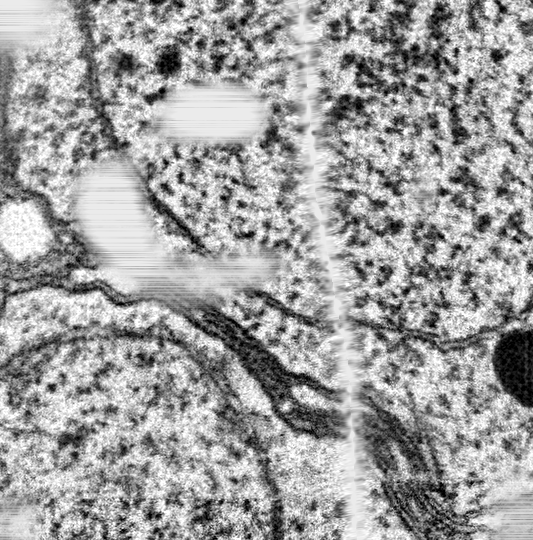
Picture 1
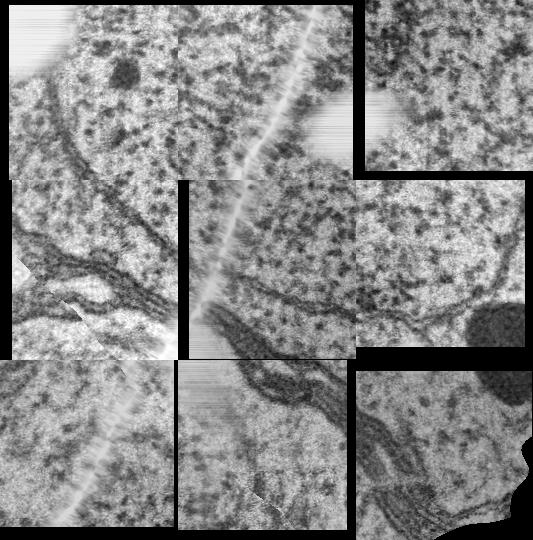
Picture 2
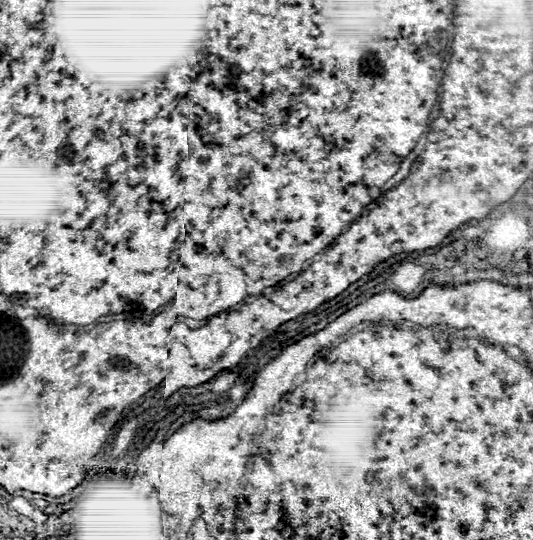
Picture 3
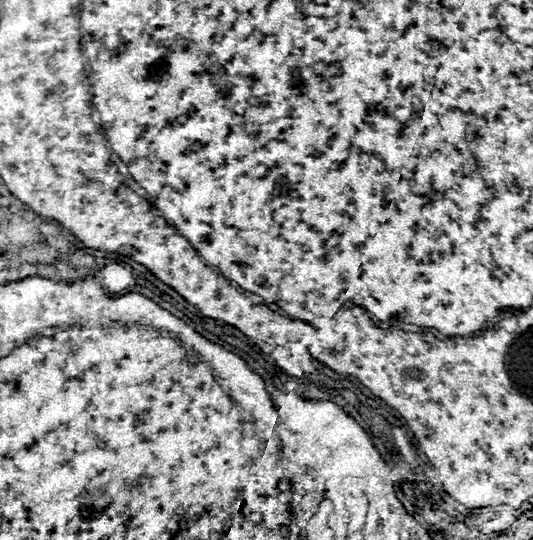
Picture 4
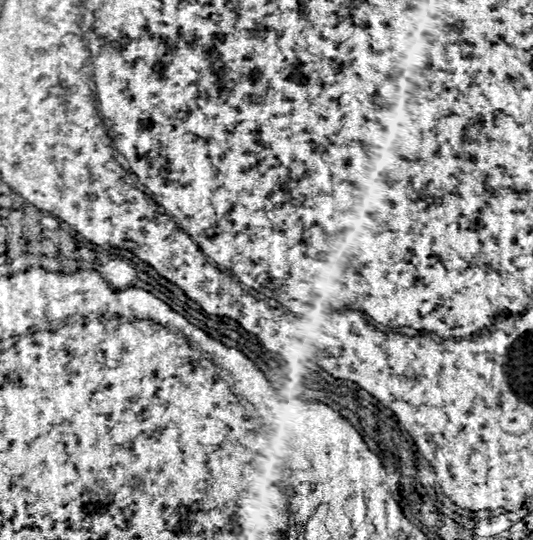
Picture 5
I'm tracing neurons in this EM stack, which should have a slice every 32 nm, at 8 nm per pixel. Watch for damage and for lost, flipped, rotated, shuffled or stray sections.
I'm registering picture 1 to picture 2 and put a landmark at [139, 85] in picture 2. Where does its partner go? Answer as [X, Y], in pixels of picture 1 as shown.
[182, 74]

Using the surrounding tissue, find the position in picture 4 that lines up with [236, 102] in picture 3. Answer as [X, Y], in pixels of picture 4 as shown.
[293, 111]

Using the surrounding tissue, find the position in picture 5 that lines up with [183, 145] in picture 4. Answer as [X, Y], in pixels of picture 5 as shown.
[185, 141]

